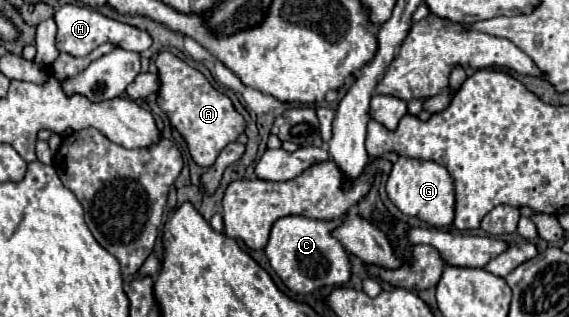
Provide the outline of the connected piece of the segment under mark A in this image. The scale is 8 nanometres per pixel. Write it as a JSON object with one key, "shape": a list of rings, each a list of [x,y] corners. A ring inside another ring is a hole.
{"shape":[[[162,51],[154,63],[158,67],[158,81],[160,81],[158,107],[168,115],[170,125],[184,137],[192,159],[200,167],[208,169],[216,161],[220,151],[228,143],[234,143],[240,133],[244,133],[246,129],[244,117],[234,109],[230,97],[216,91],[198,69],[190,67],[174,53]]]}

